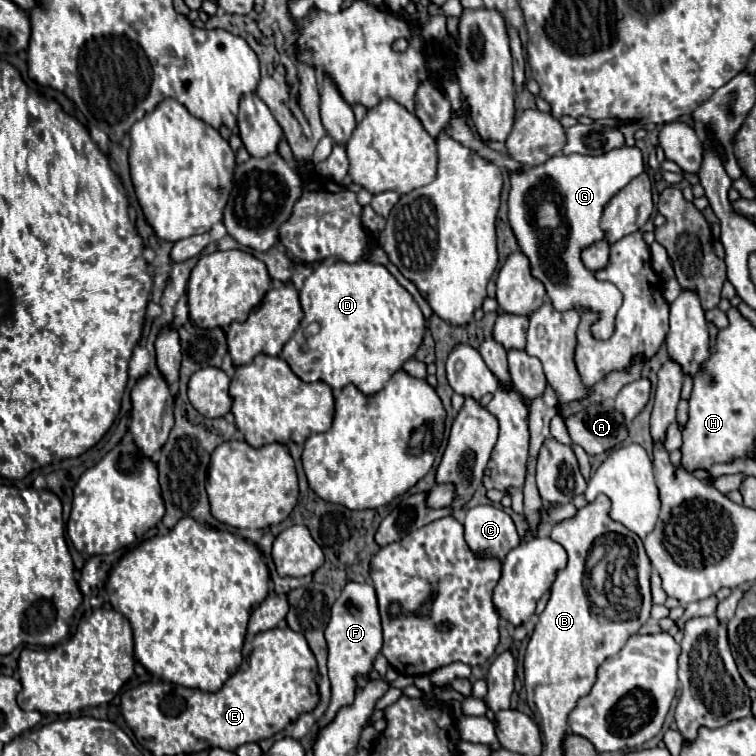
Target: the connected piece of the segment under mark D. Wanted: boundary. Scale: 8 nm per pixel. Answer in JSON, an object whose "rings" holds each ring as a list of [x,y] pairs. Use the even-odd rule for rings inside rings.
{"rings":[[[330,258],[318,262],[299,290],[299,302],[305,318],[283,346],[281,358],[303,382],[325,382],[331,388],[353,384],[361,394],[371,396],[421,346],[425,332],[421,308],[381,264],[367,260],[355,264],[330,262]],[[311,322],[319,324],[319,332],[305,336],[303,330]]]}

